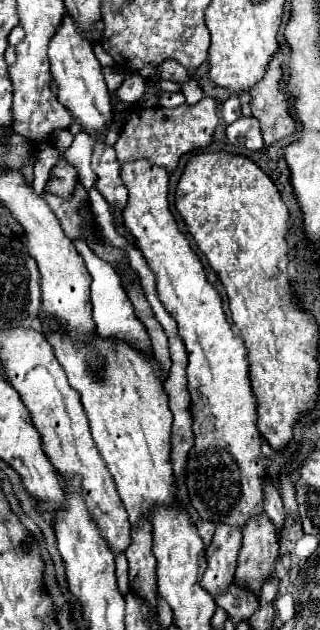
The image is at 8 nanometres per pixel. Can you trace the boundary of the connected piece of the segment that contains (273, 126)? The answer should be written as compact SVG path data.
M273 56L267 64L265 76L249 90L251 112L261 122L261 132L267 146L295 132L295 120L289 116L287 94L281 78L281 62Z

